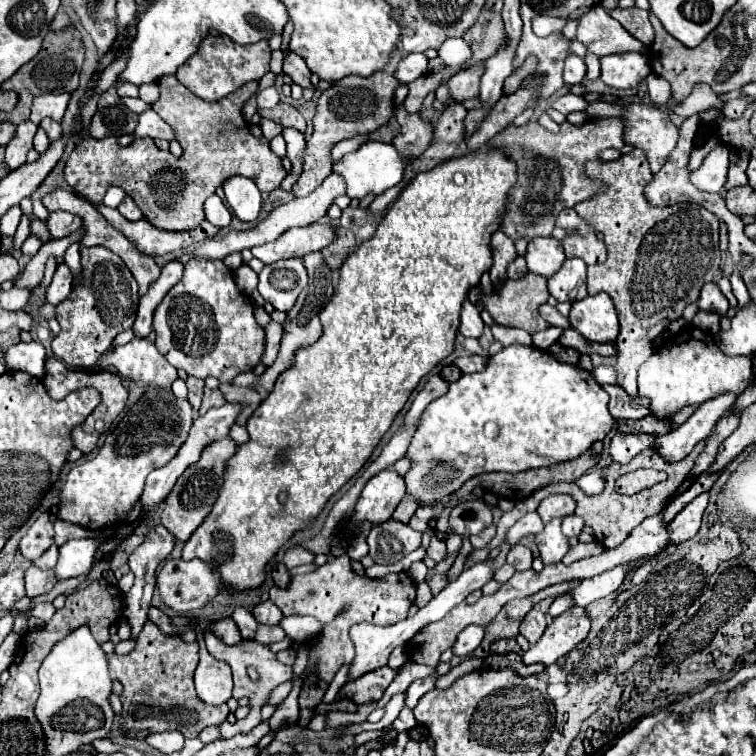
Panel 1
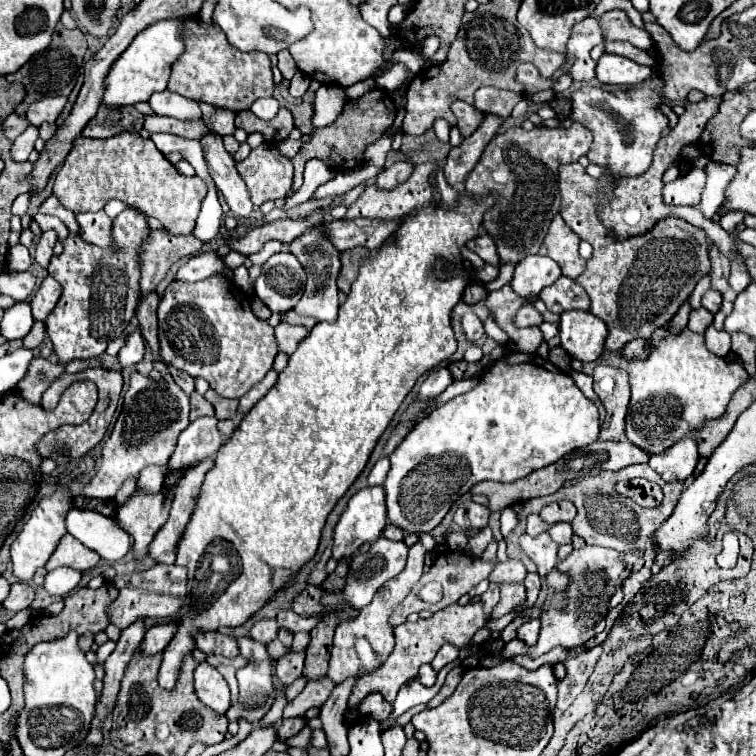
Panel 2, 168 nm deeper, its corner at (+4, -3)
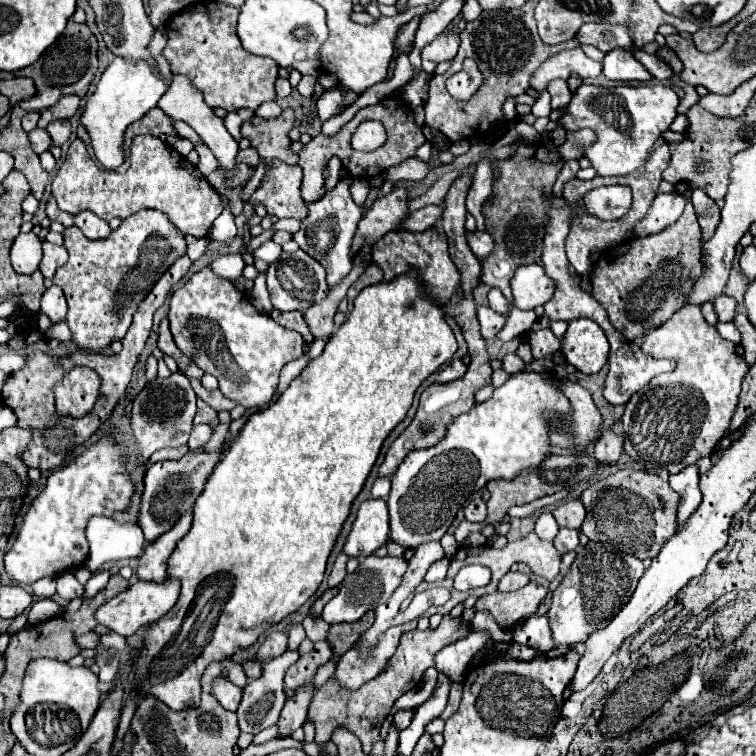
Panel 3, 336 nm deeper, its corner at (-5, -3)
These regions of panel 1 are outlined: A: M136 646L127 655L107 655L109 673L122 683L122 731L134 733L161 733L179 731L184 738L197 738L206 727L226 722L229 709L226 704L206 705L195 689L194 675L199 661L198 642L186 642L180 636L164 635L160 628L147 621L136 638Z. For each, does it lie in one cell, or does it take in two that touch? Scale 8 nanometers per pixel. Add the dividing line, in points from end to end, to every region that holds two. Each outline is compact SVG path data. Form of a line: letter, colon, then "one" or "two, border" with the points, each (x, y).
A: one

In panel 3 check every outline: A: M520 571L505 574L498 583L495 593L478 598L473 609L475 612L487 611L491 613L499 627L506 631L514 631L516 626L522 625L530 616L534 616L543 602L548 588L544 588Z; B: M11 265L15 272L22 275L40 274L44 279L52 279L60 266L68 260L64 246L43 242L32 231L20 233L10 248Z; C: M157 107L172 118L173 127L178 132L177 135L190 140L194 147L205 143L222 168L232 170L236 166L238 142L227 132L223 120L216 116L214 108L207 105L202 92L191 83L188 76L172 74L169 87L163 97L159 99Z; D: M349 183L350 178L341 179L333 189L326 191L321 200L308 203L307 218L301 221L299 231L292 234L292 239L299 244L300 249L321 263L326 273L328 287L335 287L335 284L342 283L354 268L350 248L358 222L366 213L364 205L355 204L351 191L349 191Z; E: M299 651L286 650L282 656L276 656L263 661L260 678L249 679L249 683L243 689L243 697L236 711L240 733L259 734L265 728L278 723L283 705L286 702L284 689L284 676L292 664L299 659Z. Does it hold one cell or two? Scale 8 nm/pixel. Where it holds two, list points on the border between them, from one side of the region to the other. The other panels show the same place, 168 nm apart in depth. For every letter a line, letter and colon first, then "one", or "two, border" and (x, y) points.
A: two, border (530, 581), (518, 589), (509, 591), (498, 590)
B: two, border (42, 242), (41, 257), (38, 271)
C: two, border (172, 120), (184, 121), (203, 142)
D: one
E: one

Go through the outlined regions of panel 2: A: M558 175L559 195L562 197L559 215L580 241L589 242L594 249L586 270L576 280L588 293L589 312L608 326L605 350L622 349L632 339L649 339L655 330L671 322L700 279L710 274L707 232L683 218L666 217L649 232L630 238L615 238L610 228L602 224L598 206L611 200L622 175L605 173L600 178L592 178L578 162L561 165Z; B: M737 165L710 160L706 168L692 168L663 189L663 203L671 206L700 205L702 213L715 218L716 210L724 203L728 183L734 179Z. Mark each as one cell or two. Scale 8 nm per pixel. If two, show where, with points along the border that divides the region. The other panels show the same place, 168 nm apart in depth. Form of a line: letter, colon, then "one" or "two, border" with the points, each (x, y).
A: one
B: two, border (706, 168), (706, 178), (699, 204)

